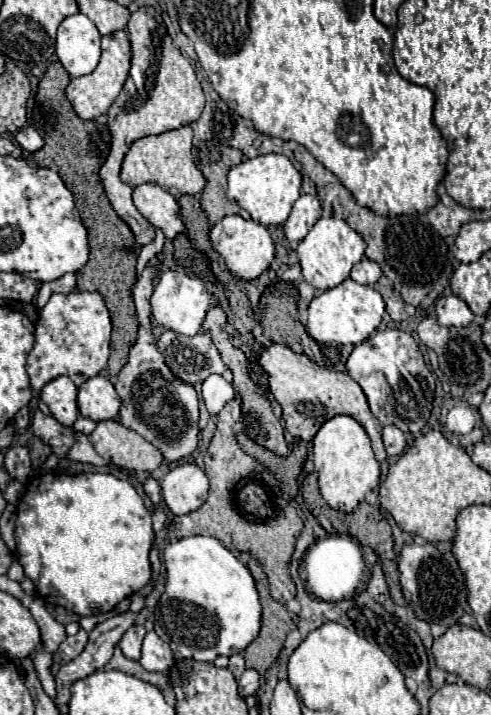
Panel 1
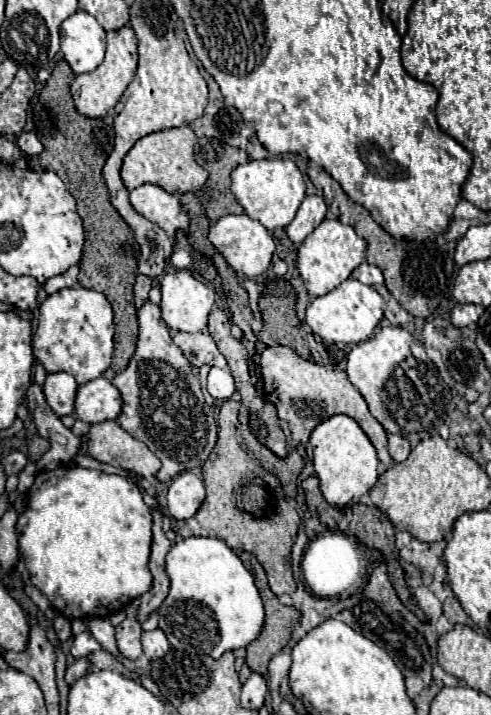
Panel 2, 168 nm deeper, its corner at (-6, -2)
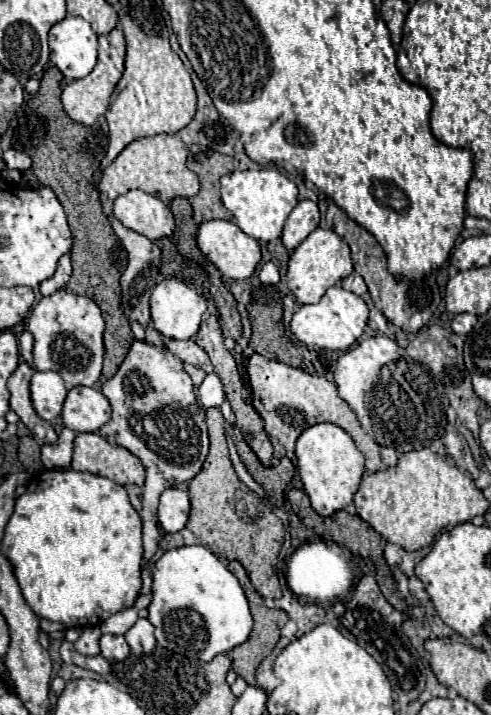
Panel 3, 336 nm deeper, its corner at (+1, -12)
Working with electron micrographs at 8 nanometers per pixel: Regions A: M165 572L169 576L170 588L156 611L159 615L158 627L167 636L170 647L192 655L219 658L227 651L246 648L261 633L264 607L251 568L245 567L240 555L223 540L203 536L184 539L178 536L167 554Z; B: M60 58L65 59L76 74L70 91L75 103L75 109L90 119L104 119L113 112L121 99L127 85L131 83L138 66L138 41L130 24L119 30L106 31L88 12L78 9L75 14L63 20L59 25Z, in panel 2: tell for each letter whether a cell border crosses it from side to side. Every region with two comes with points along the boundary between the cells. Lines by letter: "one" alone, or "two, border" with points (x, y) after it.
A: one
B: two, border (106, 31), (105, 53), (102, 62), (92, 70), (76, 75)

